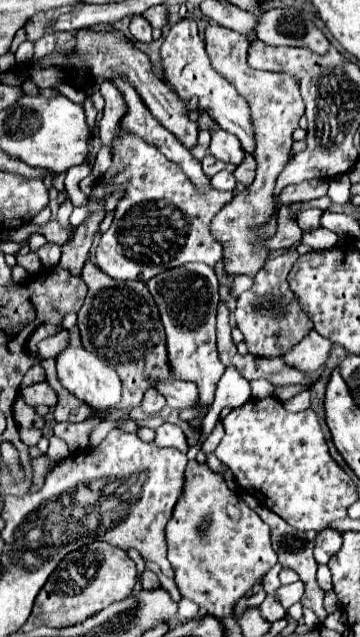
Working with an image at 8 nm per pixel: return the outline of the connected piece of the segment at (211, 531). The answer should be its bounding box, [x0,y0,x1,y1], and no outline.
[166,460,278,618]

